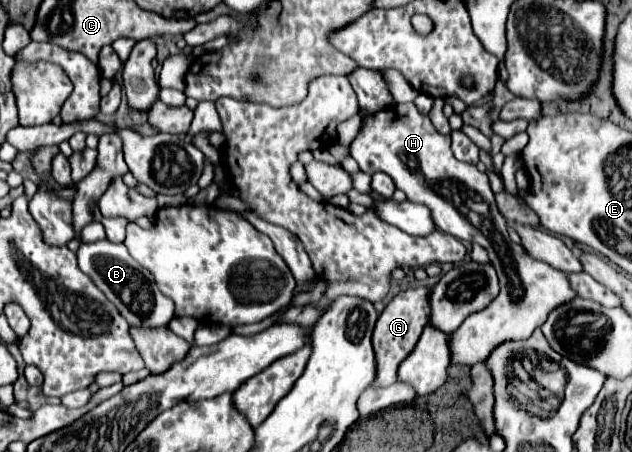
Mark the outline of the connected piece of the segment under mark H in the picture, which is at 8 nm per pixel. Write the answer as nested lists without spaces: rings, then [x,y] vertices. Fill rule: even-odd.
[[[412,102],[410,104],[396,104],[392,108],[386,108],[386,110],[372,114],[372,116],[366,116],[362,120],[362,124],[364,124],[364,128],[360,130],[360,134],[350,144],[350,154],[358,162],[360,170],[366,172],[366,174],[374,174],[374,172],[388,174],[394,180],[396,188],[406,192],[410,202],[424,204],[424,206],[430,208],[432,220],[434,220],[438,230],[448,232],[448,234],[452,234],[452,236],[456,236],[464,242],[470,242],[470,244],[476,242],[476,244],[484,246],[490,254],[490,262],[494,264],[494,268],[498,272],[500,294],[488,304],[488,308],[470,314],[464,320],[464,324],[456,332],[450,334],[450,350],[452,350],[452,362],[454,364],[474,366],[474,362],[486,360],[492,354],[492,350],[498,348],[502,342],[530,338],[530,334],[536,328],[540,328],[542,322],[546,322],[546,318],[548,318],[550,310],[554,310],[554,306],[562,306],[566,302],[572,302],[578,296],[574,292],[574,288],[570,286],[566,272],[556,270],[542,260],[530,258],[530,254],[526,254],[526,250],[522,250],[520,244],[514,244],[510,240],[508,230],[506,230],[506,220],[496,208],[494,192],[490,188],[488,176],[484,172],[480,172],[476,166],[456,160],[452,150],[450,150],[450,136],[442,136],[434,128],[430,118],[426,114],[420,114],[418,108]]]

